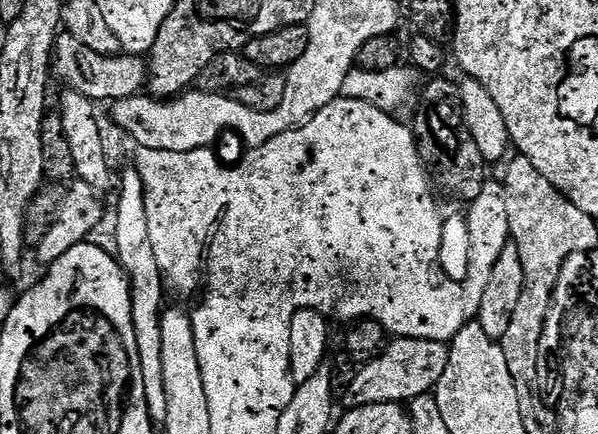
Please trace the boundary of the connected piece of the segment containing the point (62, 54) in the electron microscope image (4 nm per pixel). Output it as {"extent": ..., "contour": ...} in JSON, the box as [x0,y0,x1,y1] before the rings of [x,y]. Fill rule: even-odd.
{"extent":[54,32,148,103],"contour":[[[61,32],[55,42],[54,73],[68,81],[67,88],[81,93],[97,103],[115,103],[135,97],[145,88],[148,80],[148,66],[143,56],[104,56],[92,51],[85,44],[74,39],[68,32]]]}

